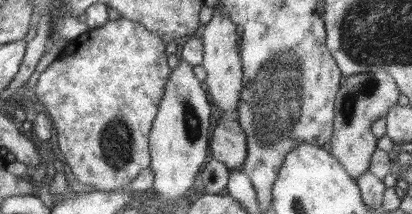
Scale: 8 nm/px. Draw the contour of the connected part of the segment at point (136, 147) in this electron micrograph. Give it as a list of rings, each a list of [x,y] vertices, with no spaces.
[[[123,17],[107,20],[101,27],[89,28],[87,33],[69,42],[39,75],[36,96],[58,131],[57,146],[82,189],[117,191],[127,188],[141,171],[150,167],[150,131],[172,72],[165,46],[162,39],[141,22]]]

